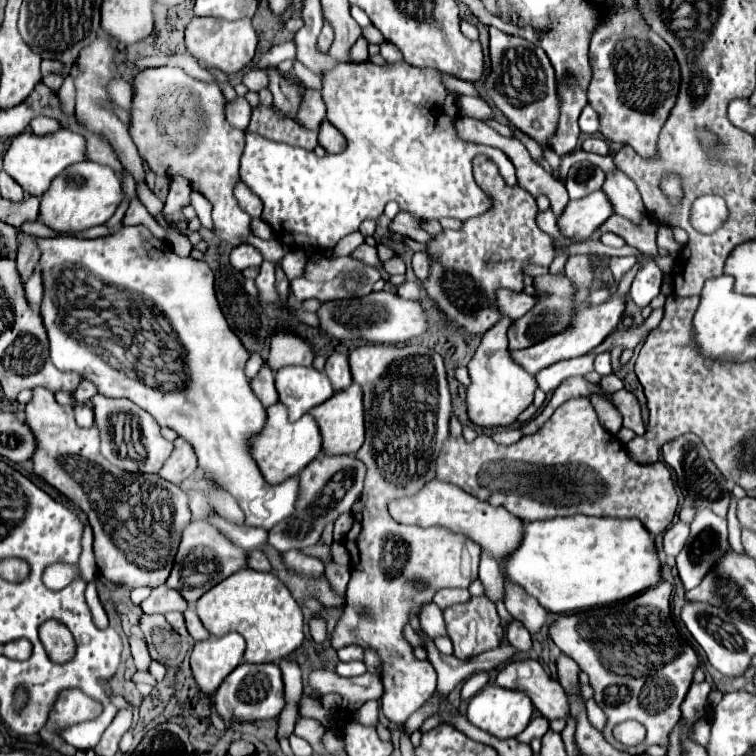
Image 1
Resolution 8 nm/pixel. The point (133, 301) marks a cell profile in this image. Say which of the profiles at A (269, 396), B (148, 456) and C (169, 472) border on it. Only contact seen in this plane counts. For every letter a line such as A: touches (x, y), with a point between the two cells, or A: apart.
A: touches (255, 394)
B: touches (135, 403)
C: touches (193, 449)

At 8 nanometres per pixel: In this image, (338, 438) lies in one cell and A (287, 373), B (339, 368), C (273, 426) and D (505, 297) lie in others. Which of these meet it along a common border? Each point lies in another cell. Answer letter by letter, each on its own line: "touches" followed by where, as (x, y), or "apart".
A: touches (321, 402)
B: touches (343, 389)
C: touches (319, 430)
D: apart

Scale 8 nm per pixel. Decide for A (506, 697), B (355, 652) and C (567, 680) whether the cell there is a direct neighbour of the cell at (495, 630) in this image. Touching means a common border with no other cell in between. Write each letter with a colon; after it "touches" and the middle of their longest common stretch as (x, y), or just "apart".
A: apart
B: apart
C: apart

